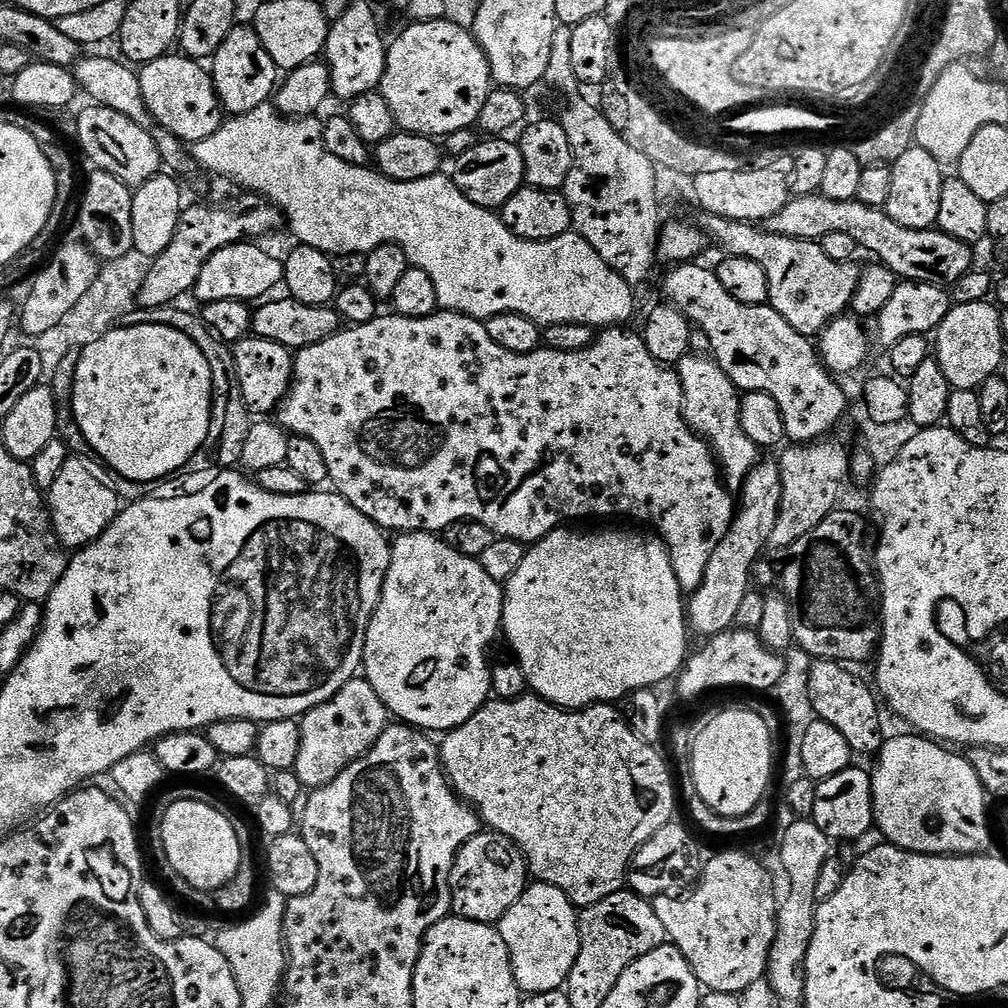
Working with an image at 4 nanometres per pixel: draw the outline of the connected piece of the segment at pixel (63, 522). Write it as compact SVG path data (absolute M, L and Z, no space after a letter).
M69 455L66 466L55 480L54 486L47 489L46 503L52 517L52 529L61 544L68 550L79 550L88 544L93 544L114 522L114 518L120 513L122 499L104 480L96 477L94 469L88 465L87 459Z

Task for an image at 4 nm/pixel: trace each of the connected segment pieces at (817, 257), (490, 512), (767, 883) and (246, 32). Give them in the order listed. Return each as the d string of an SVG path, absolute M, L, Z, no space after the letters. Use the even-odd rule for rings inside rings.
M705 215L702 228L709 237L716 239L716 244L721 248L721 253L730 256L741 256L742 258L754 258L762 270L766 270L766 282L770 282L770 294L768 303L794 330L798 330L804 336L809 338L819 337L820 333L828 327L831 320L838 316L843 316L849 311L854 294L858 290L861 269L855 268L855 263L834 262L822 250L822 246L815 240L799 240L798 238L786 238L785 236L772 236L764 231L763 227L755 224L743 224L737 220L727 220L717 216Z
M438 310L432 316L426 318L406 318L395 314L377 315L376 319L366 322L365 324L357 324L355 326L345 327L343 330L334 333L330 338L326 338L326 342L318 342L314 346L306 346L299 349L295 353L294 363L292 365L292 389L286 394L286 398L280 403L278 409L278 423L281 428L287 430L293 436L305 436L310 438L310 442L315 442L318 450L322 450L322 458L326 458L326 470L331 487L335 489L339 495L344 497L346 502L350 502L350 506L354 506L362 514L366 514L366 518L370 518L379 526L392 534L402 532L434 532L437 534L443 533L444 529L451 526L459 520L473 520L474 522L482 522L482 526L490 526L490 530L495 532L497 537L505 536L506 538L514 538L521 540L525 546L531 546L537 540L541 540L546 534L550 534L554 529L561 527L565 522L580 522L576 520L584 520L587 516L612 516L615 512L621 512L624 516L629 516L632 520L637 520L640 524L649 524L651 531L663 540L668 553L672 559L674 572L680 583L680 587L685 593L691 594L704 580L706 574L706 566L710 562L710 554L714 554L714 550L718 550L718 542L722 542L722 538L726 538L726 534L732 525L734 515L734 496L727 484L722 479L720 465L709 446L708 442L703 437L692 431L684 418L684 395L682 394L682 384L680 376L677 375L675 369L657 362L650 350L647 350L643 337L639 333L632 333L628 328L620 326L612 326L603 329L594 339L590 346L578 351L558 351L553 348L539 347L535 352L530 354L510 354L510 350L502 350L502 346L498 346L490 338L490 334L486 334L483 323L474 319L472 316L464 316L460 312L449 312L447 310Z
M720 852L709 864L707 861L703 865L698 883L684 895L655 897L652 908L658 914L668 940L676 945L686 962L690 962L690 970L694 970L701 989L741 994L754 982L765 979L771 947L774 946L778 903L772 879L763 863L744 852Z
M237 26L226 34L226 42L210 57L212 84L220 99L221 109L228 116L241 116L258 106L269 103L278 88L278 69L274 58L266 54L266 46L258 38L255 27Z

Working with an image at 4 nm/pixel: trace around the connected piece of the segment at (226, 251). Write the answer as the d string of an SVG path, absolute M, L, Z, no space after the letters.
M241 242L231 244L214 254L210 254L210 262L202 266L202 274L198 274L198 282L194 296L200 299L201 305L223 300L242 300L245 302L260 302L269 295L275 284L284 279L284 265L270 258L265 251L260 250L256 242Z

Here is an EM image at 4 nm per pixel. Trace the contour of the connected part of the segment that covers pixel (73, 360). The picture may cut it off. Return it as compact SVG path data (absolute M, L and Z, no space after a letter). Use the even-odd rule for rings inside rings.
M135 250L122 254L122 258L107 261L94 278L94 286L90 286L90 290L86 290L86 294L82 294L82 298L78 298L78 306L74 306L74 310L70 310L70 314L66 314L66 318L62 318L62 322L58 322L58 326L53 326L50 330L46 330L45 334L36 338L37 352L41 357L44 377L51 378L52 376L50 387L56 404L64 404L66 398L72 398L72 387L74 386L72 376L76 373L76 363L80 360L84 348L90 346L90 342L98 342L98 338L102 338L102 334L106 334L111 328L119 325L124 314L137 307L136 299L142 290L142 282L146 282L146 274L151 265L152 260L149 256Z

